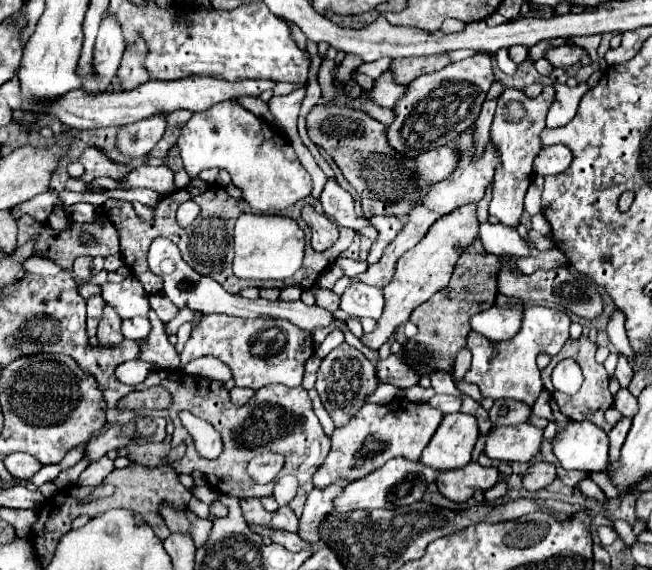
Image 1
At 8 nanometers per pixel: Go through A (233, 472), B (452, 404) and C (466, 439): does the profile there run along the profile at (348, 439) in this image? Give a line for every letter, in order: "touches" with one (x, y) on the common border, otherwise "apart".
A: touches (322, 460)
B: touches (435, 408)
C: touches (430, 439)

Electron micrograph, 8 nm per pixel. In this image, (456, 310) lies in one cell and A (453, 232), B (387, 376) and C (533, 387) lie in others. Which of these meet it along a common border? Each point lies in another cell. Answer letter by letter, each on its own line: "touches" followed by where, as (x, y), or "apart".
A: touches (448, 282)
B: touches (408, 366)
C: touches (466, 336)

